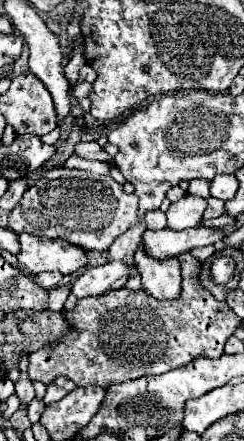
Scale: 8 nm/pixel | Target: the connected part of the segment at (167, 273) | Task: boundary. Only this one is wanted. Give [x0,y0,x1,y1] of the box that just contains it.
[135,246,181,300]

